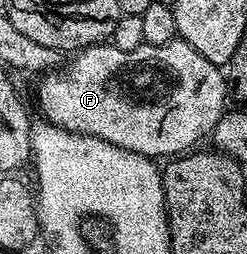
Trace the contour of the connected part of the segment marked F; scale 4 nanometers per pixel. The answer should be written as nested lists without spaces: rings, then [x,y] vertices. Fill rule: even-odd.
[[[178,37],[173,41],[169,41],[169,45],[157,45],[156,47],[144,45],[132,51],[117,49],[113,45],[96,45],[86,47],[83,51],[72,54],[68,59],[71,60],[68,61],[67,67],[61,68],[62,66],[60,66],[58,69],[52,69],[40,78],[43,80],[39,83],[39,103],[43,106],[44,113],[47,114],[44,116],[50,122],[58,123],[59,126],[65,127],[69,131],[79,131],[82,135],[92,135],[98,139],[104,139],[121,149],[129,149],[133,153],[147,155],[153,160],[158,160],[160,158],[159,155],[178,157],[190,152],[196,145],[202,144],[199,142],[203,138],[206,140],[210,136],[212,129],[217,125],[217,121],[222,117],[229,103],[227,80],[220,64],[205,61],[205,57],[201,57],[201,53],[197,53],[197,49],[193,49],[193,45],[184,43]]]

